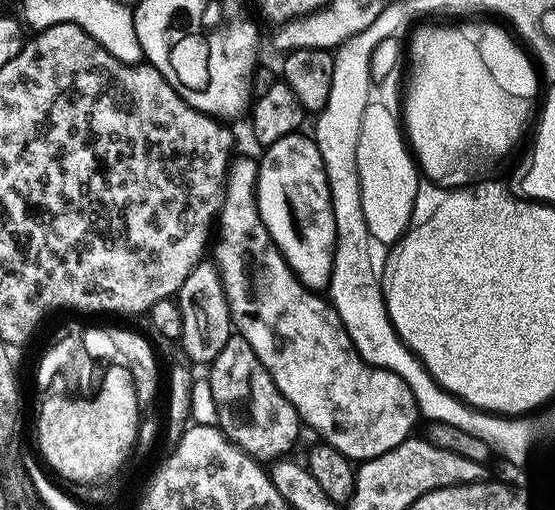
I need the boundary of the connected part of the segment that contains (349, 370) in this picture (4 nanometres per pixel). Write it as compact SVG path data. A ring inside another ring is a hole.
M236 155L229 161L228 176L224 178L224 202L220 204L218 228L214 233L214 249L216 245L214 264L220 279L220 285L224 288L224 294L228 300L228 310L232 312L232 323L235 332L239 334L239 336L244 337L246 343L250 343L254 355L258 355L258 359L262 363L262 367L266 367L270 379L274 379L278 391L294 406L301 422L303 422L307 428L309 425L309 427L320 436L318 438L323 444L336 448L341 455L348 458L352 463L369 461L371 457L382 455L386 451L396 447L398 443L409 440L409 437L413 434L411 433L412 427L415 421L418 421L416 400L410 391L410 387L406 387L404 380L398 375L394 375L394 371L383 369L377 365L371 365L362 359L362 355L354 347L354 343L350 339L350 335L346 331L342 319L336 314L336 308L325 300L325 298L323 301L323 299L320 298L323 296L321 296L319 292L307 289L307 287L296 278L292 268L284 262L284 256L278 251L278 247L270 235L270 231L266 231L266 223L262 223L262 215L258 211L258 203L256 202L256 180L258 179L259 170L260 167L255 156L252 158Z

